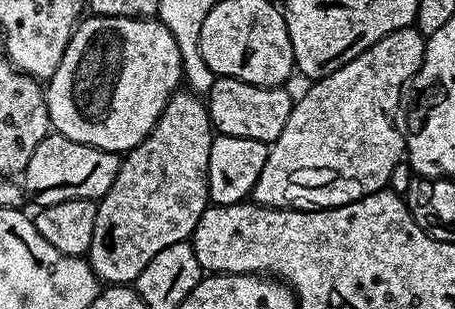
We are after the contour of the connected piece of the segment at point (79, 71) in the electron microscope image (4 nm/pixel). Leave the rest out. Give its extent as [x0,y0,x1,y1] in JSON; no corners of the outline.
[46,16,183,152]

